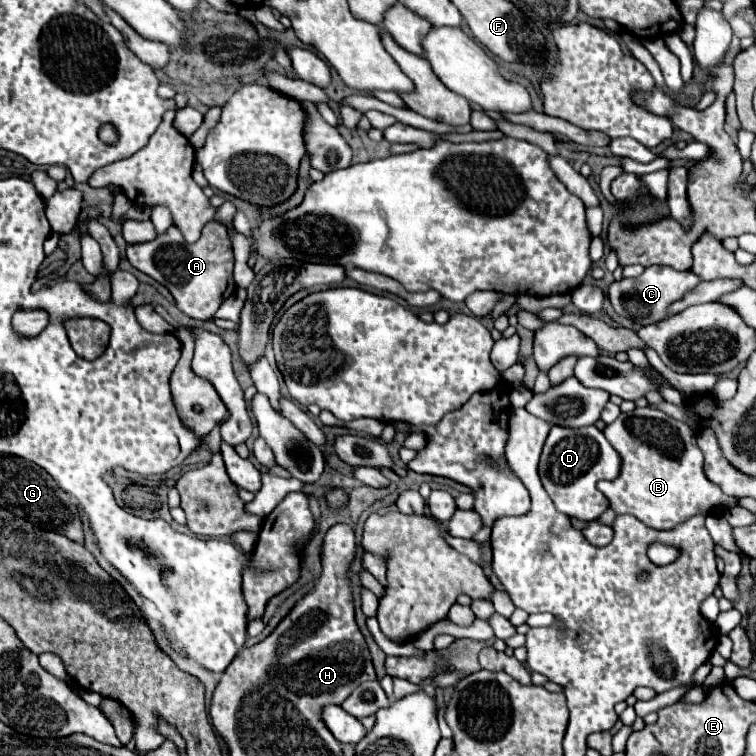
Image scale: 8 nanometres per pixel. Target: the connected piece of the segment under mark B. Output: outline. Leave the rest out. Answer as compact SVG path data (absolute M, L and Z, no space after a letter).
M646 406L646 408L636 408L630 414L620 414L618 420L608 424L604 428L604 436L608 442L618 450L622 456L622 472L616 480L610 482L598 482L598 490L604 492L610 500L610 508L616 514L632 514L650 528L656 530L672 530L678 524L686 522L692 516L710 516L720 508L734 506L738 498L726 496L714 482L708 480L704 474L704 454L696 444L696 432L692 432L684 422L670 418L668 414Z

